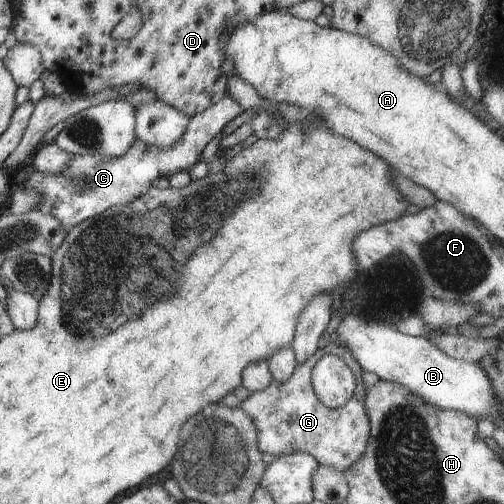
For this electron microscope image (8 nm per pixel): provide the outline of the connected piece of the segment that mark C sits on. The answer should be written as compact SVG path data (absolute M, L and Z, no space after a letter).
M226 94L214 106L207 107L206 110L192 116L182 140L174 147L161 150L137 139L121 158L105 155L76 155L67 170L61 174L48 175L34 171L23 182L22 187L43 192L42 202L34 209L42 210L43 213L49 213L52 217L58 218L68 232L76 224L96 214L102 214L104 210L112 206L133 202L150 186L153 186L158 178L169 177L179 171L188 172L190 166L201 160L201 153L208 142L243 111L244 108L232 96Z

